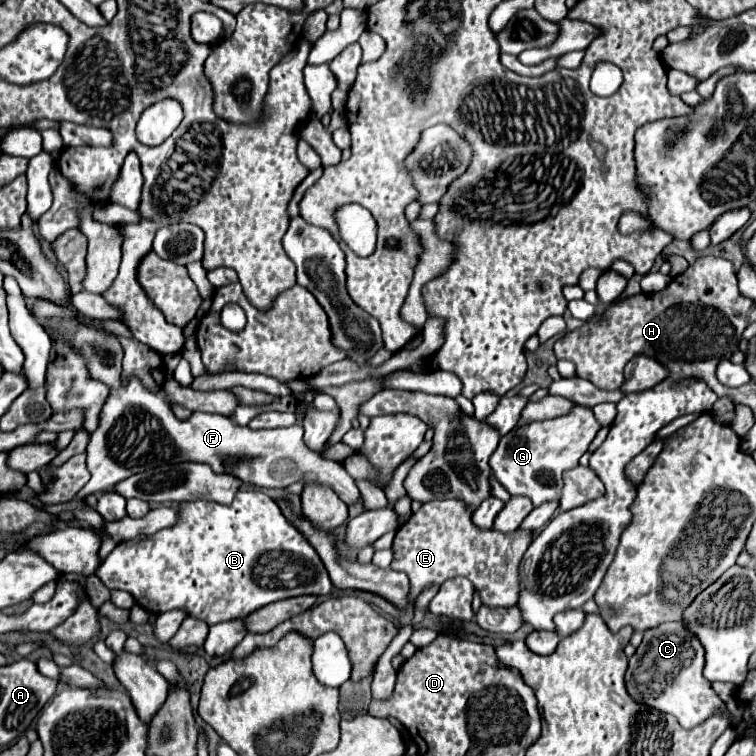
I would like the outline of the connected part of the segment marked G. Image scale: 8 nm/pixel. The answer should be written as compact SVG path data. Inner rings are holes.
M573 407L569 413L549 419L529 423L517 431L511 431L501 437L499 447L495 449L489 465L497 481L511 495L525 495L539 507L545 501L559 499L563 489L563 473L579 465L581 455L589 449L597 431L601 429L589 407Z

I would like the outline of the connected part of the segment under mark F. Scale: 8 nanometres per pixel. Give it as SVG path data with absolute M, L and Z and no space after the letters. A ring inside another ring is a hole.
M75 317L53 323L51 327L49 321L45 321L43 329L47 333L53 329L59 333L69 333L73 347L83 349L81 353L85 353L85 359L89 361L89 377L109 385L109 397L103 405L101 421L87 445L87 469L91 479L85 489L81 489L83 493L77 495L78 500L89 493L103 493L107 489L111 491L125 477L153 469L157 465L197 461L207 463L215 473L229 473L243 483L263 487L287 487L299 479L305 483L321 481L335 487L337 495L345 503L361 503L361 493L345 467L337 461L323 459L317 451L311 451L303 443L303 427L293 425L283 429L255 431L233 423L229 417L209 413L191 413L189 419L181 421L171 411L171 403L163 389L153 393L145 389L135 377L129 377L127 385L123 385L123 349L113 333L105 329L93 329Z

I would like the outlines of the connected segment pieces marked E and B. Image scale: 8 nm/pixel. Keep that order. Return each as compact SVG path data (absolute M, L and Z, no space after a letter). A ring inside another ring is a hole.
M457 499L429 501L411 519L399 527L393 549L395 559L391 569L407 573L411 581L409 597L417 599L423 587L441 585L451 577L473 577L475 589L481 593L483 605L511 607L517 605L521 593L519 563L533 541L533 533L517 529L513 533L497 533L495 529L477 529L473 525L473 509Z
M239 491L231 505L209 501L179 503L181 521L169 529L161 529L149 537L135 537L119 543L107 559L101 561L95 575L107 589L121 589L133 595L135 603L145 611L159 615L171 609L187 609L189 615L209 625L245 617L255 609L273 601L297 595L329 595L333 591L327 569L313 547L283 517L277 503L261 491ZM283 551L283 561L259 561L263 555Z

